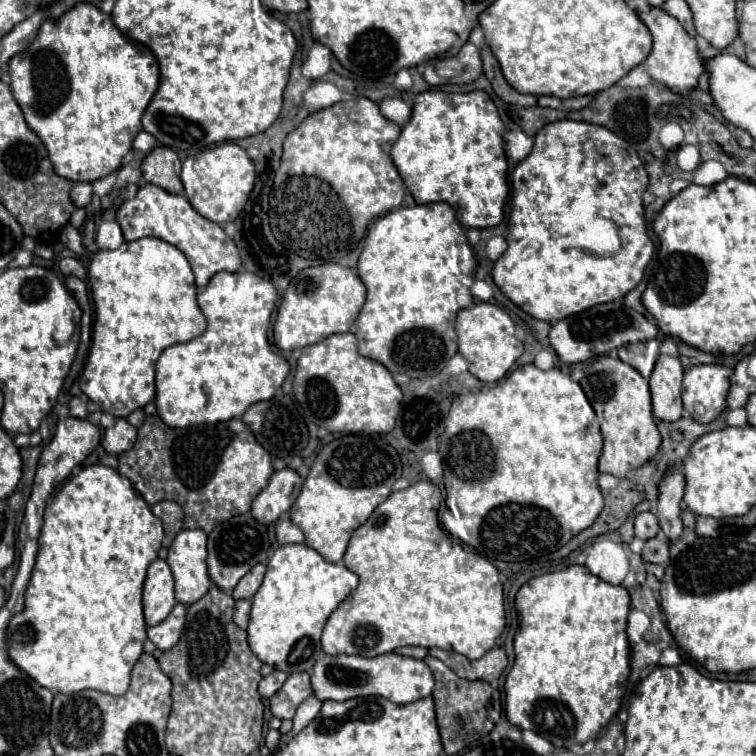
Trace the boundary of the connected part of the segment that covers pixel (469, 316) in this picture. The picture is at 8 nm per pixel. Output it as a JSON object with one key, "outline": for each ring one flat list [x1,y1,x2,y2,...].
{"outline":[[475,302,471,308,459,310,455,328,459,336,459,354,469,360,469,372,481,382,501,380,513,362,523,354,523,342,515,336,513,320,505,310,489,302]]}

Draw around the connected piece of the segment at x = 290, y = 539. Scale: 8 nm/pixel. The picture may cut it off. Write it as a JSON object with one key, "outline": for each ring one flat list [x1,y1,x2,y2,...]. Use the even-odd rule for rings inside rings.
{"outline":[[279,520,277,526,277,540,279,544,293,544,293,542,303,542,303,532,299,526,295,526,291,520]]}

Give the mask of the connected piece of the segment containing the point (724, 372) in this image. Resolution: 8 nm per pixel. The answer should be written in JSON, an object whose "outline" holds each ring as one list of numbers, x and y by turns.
{"outline":[[697,364,684,373,682,402,687,410,695,409,694,420,707,424,723,412,731,374,733,368,723,364]]}

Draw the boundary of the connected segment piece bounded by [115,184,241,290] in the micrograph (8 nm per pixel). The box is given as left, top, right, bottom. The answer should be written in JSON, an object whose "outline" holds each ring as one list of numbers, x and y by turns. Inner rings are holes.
{"outline":[[147,184,139,188,139,192,131,200,125,200,119,206,115,218,127,242,153,236,179,248,191,264,191,270,195,274,195,284,199,290,205,288,209,278,221,270,227,272,241,270,239,248,235,246,235,242,223,232,221,224,215,224,203,218,201,214,197,214,183,194,169,194,155,184]]}

